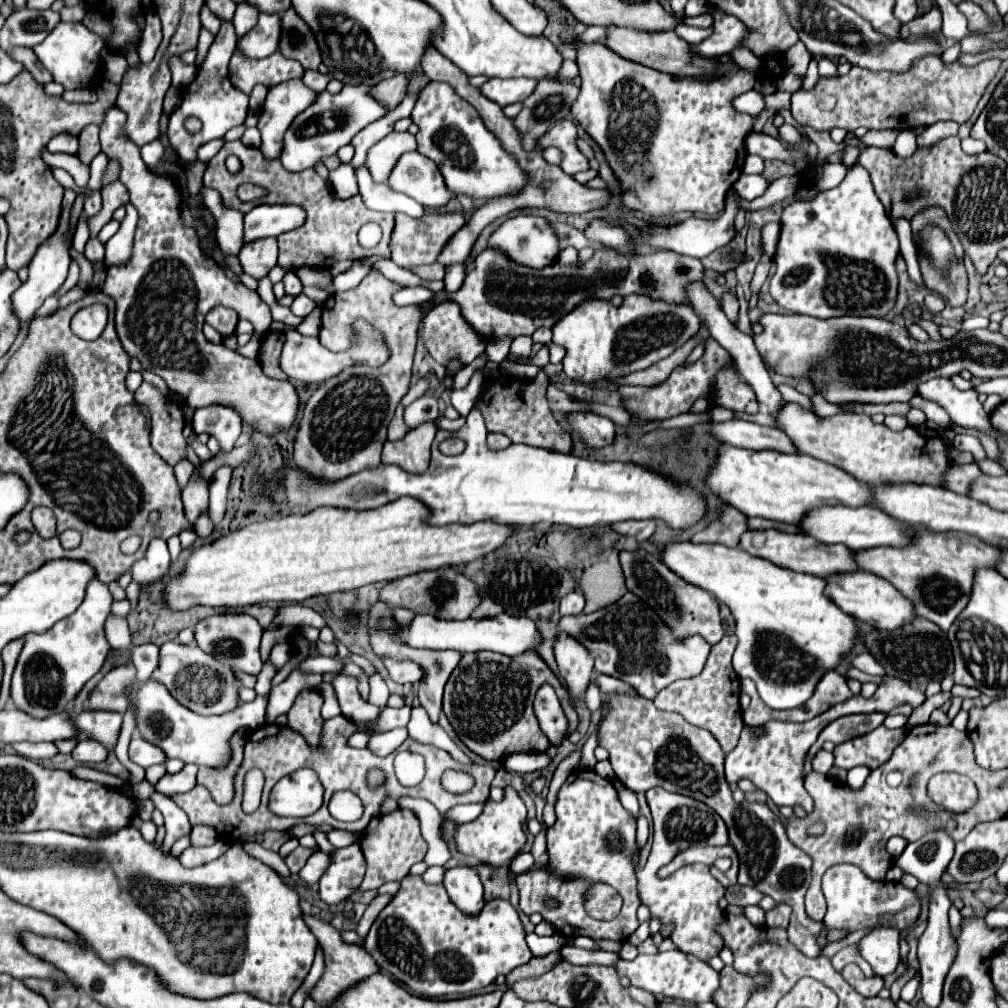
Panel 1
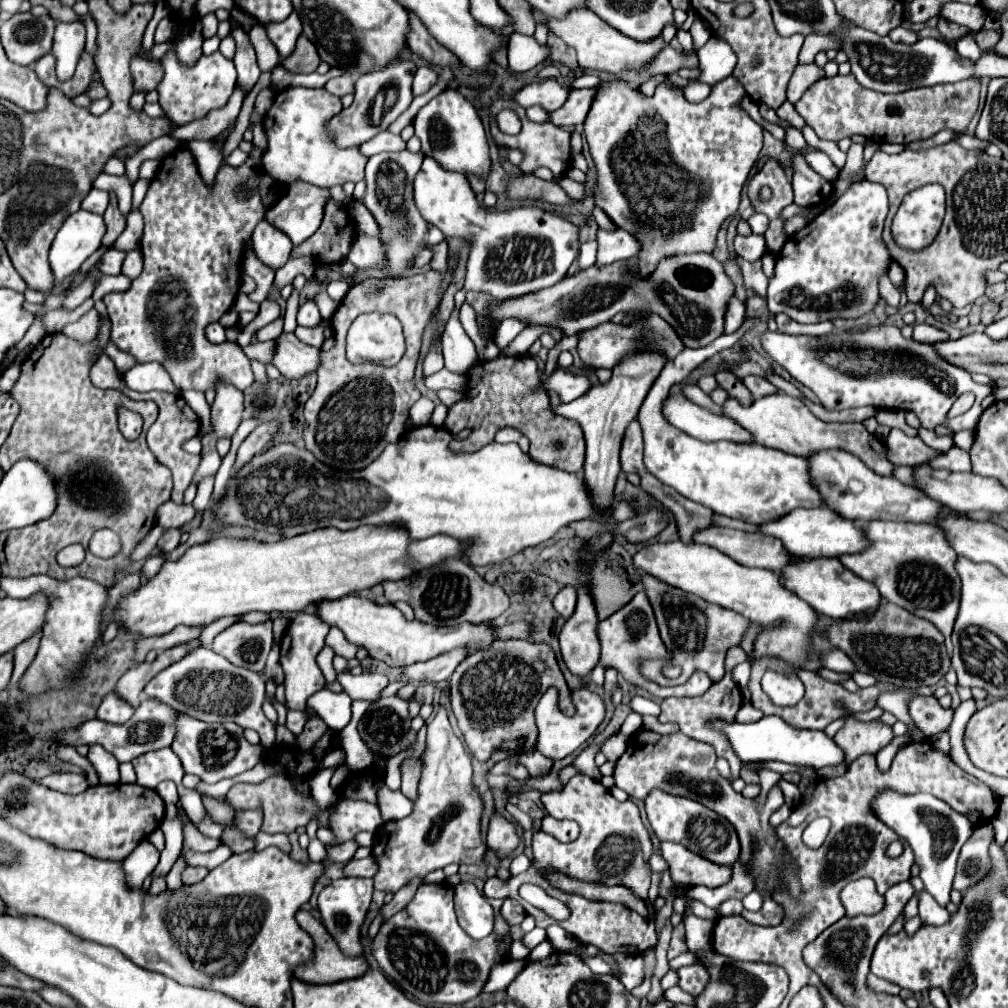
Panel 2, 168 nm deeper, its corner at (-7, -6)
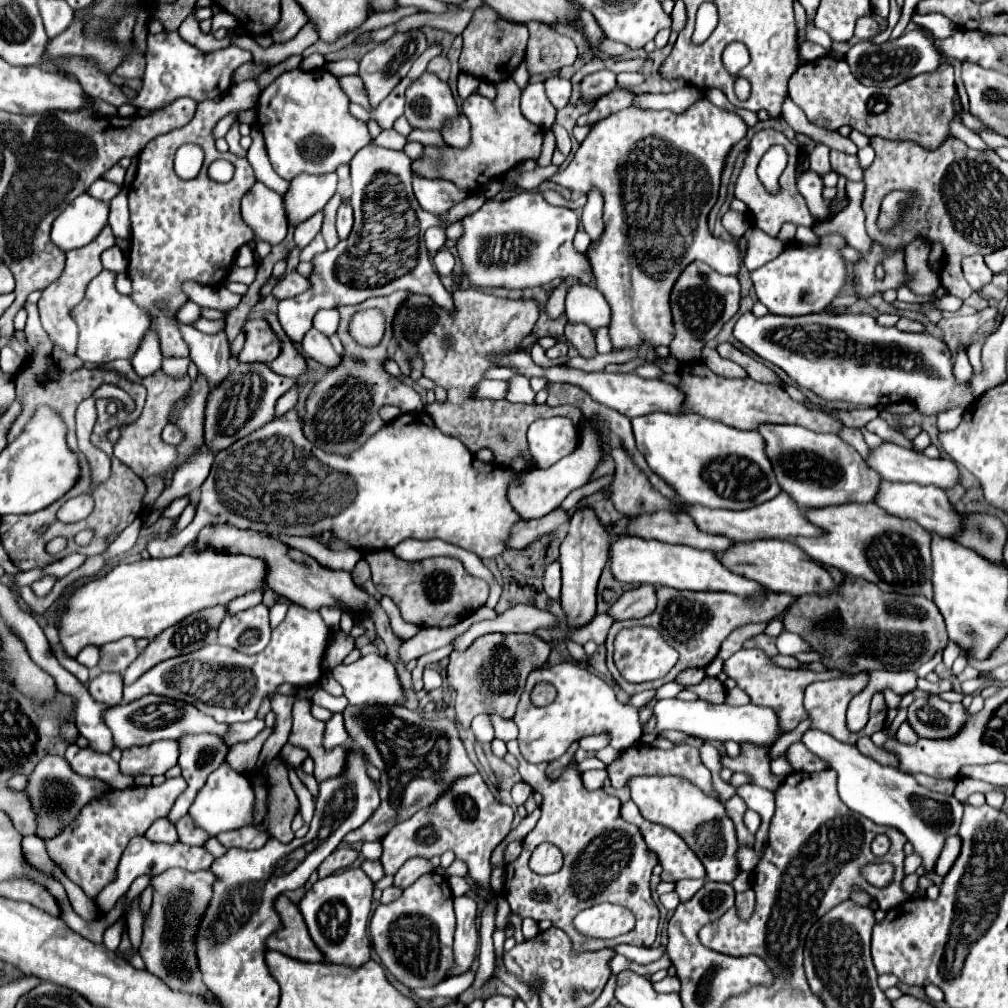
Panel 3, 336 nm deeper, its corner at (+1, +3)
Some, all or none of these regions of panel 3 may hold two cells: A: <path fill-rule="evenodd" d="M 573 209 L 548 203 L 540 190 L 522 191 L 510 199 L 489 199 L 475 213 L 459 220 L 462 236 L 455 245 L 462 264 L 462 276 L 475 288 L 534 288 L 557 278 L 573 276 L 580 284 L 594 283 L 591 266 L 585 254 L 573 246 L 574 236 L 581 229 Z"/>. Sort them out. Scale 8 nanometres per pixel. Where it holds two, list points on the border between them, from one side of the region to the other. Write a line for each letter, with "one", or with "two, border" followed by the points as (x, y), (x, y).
A: one

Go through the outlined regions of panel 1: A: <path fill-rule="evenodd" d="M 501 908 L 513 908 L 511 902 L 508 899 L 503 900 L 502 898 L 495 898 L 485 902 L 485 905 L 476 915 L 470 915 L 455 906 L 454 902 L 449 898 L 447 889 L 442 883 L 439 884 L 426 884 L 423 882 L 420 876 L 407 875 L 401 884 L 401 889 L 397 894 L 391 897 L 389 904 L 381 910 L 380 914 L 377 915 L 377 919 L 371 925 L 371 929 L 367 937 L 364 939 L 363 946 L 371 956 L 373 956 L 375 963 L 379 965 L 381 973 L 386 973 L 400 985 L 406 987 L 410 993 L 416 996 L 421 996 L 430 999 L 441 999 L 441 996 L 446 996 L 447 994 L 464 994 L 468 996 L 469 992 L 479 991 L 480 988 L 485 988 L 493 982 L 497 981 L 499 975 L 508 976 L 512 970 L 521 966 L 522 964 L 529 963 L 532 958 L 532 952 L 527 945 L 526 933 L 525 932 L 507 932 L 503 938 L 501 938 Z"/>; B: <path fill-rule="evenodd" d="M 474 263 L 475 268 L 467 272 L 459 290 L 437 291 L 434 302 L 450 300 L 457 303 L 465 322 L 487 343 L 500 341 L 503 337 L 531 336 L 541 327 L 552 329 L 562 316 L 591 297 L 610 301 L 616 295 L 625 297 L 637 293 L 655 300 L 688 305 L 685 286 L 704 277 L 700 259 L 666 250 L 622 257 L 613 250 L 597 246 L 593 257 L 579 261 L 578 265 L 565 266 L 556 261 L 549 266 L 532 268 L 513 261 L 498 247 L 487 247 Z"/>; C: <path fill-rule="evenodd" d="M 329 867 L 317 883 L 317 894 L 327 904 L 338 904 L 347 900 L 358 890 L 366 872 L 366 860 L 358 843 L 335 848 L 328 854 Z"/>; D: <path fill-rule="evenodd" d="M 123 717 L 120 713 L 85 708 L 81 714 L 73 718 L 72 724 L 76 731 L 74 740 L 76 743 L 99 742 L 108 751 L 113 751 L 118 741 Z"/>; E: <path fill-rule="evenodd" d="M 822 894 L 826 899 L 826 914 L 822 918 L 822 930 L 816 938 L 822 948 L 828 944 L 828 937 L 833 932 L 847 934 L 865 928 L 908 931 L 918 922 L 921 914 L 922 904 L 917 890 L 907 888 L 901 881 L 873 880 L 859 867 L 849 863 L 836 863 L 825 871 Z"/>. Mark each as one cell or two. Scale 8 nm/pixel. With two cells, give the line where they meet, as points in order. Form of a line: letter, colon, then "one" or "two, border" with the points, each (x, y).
A: one
B: one
C: one
D: one
E: one

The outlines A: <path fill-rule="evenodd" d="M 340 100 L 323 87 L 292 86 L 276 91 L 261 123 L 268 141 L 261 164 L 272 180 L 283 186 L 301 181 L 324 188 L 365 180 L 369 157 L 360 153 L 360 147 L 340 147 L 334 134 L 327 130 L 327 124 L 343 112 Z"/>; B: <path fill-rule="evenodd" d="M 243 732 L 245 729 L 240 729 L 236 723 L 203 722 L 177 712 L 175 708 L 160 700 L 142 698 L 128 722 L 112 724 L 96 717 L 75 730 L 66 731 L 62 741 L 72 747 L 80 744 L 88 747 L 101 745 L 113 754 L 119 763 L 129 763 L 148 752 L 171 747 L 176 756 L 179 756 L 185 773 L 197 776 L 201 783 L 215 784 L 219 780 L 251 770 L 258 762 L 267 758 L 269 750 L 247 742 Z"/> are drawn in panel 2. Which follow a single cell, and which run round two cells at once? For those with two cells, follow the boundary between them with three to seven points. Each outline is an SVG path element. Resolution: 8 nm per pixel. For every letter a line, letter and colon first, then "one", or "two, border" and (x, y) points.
A: one
B: two, border (179, 713), (176, 716), (176, 730), (170, 744), (171, 746)

